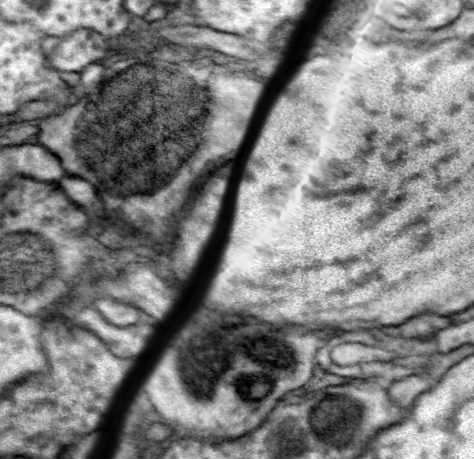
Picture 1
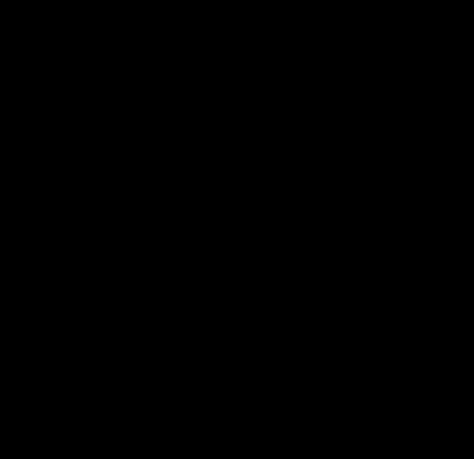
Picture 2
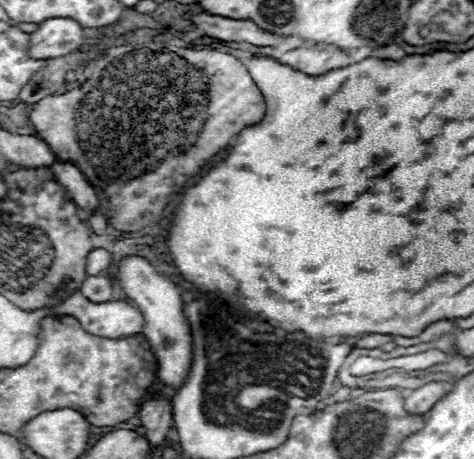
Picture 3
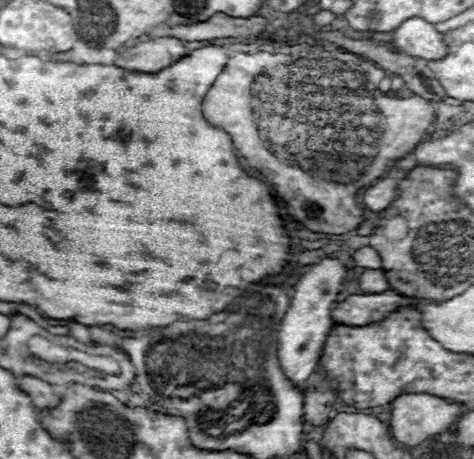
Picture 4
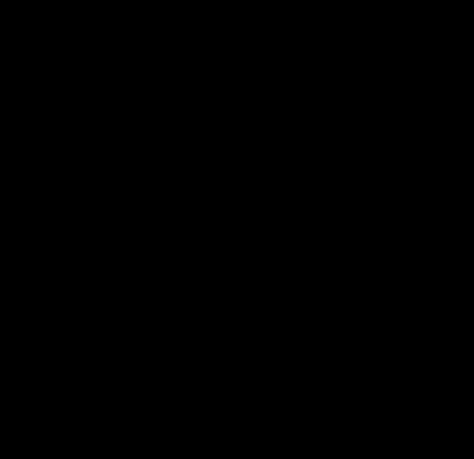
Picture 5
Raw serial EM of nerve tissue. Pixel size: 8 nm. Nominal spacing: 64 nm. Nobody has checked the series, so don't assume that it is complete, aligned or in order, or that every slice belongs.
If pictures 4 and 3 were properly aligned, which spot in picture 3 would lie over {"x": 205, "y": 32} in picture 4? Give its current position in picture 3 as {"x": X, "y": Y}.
{"x": 264, "y": 34}

